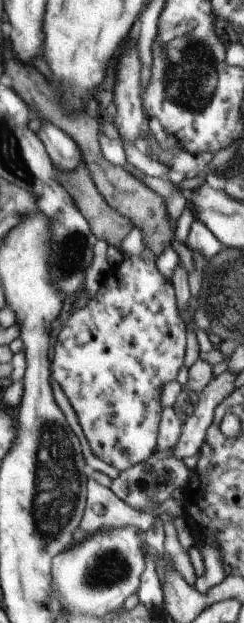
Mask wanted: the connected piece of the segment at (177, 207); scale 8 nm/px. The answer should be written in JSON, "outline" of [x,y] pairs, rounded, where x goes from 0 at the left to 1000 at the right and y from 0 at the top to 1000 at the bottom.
{"outline":[[[520,258],[504,270],[516,276],[533,276],[574,286],[582,292],[590,292],[607,302],[623,302],[639,311],[656,311],[656,315],[672,318],[672,324],[680,324],[684,343],[709,352],[734,352],[746,339],[758,335],[762,316],[725,297],[701,295],[680,286],[598,283],[598,279]]]}

